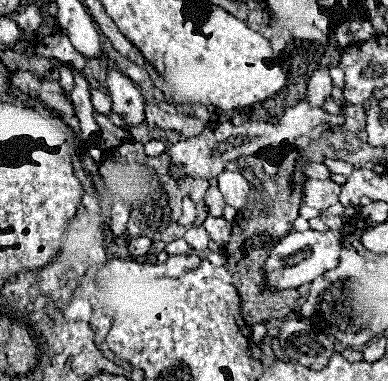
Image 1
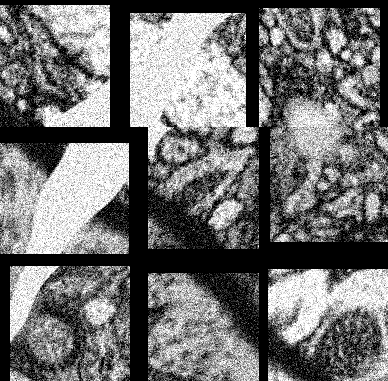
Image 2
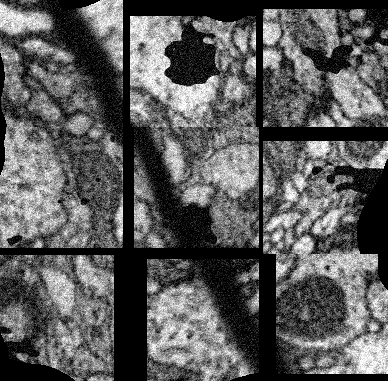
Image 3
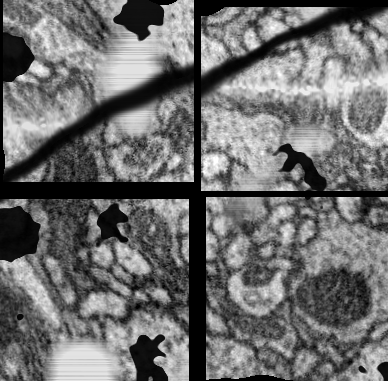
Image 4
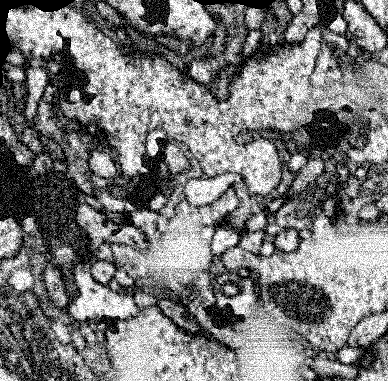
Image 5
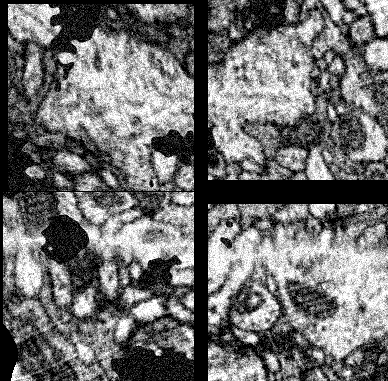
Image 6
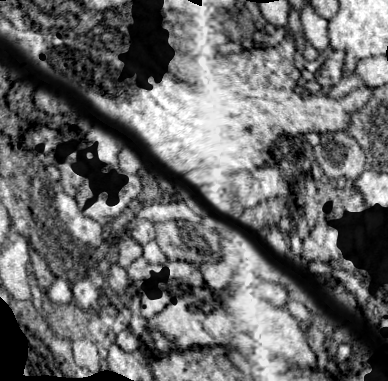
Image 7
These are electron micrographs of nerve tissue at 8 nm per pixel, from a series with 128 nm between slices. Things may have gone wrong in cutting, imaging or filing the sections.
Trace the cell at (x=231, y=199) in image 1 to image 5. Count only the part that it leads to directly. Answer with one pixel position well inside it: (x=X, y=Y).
(x=202, y=192)

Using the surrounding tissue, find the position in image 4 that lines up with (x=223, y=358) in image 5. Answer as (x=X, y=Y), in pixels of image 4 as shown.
(x=244, y=361)

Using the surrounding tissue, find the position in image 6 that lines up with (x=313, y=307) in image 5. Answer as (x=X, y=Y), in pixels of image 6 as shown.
(x=330, y=315)

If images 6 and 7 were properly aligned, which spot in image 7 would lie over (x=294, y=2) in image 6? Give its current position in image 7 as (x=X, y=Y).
(x=276, y=26)

